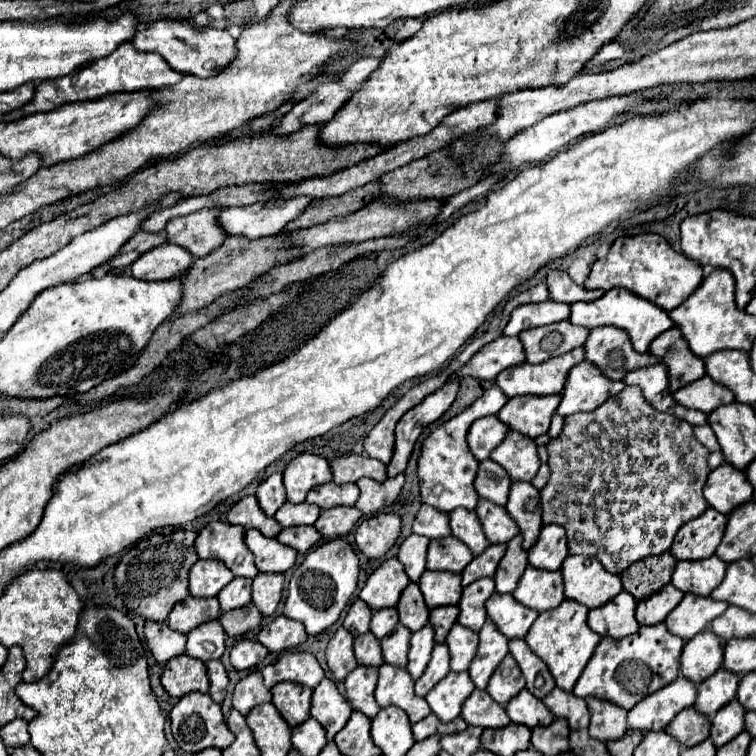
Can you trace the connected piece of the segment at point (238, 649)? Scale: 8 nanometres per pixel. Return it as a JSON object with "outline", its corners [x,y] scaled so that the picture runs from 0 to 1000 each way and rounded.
{"outline":[[[317,847],[310,852],[304,862],[304,876],[312,886],[336,884],[341,876],[352,870],[354,860],[341,847]]]}

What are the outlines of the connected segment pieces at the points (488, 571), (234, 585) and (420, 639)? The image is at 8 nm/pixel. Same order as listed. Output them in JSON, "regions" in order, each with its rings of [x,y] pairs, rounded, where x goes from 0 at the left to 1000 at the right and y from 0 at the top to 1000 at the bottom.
{"regions":[[[[648,720],[638,733],[632,733],[614,754],[611,754],[611,772],[619,775],[627,767],[635,767],[640,762],[653,762],[656,749],[667,733],[667,720]]],[[[310,765],[304,772],[299,772],[299,778],[294,778],[294,783],[288,786],[294,810],[331,799],[331,780],[333,780],[331,775],[333,775],[331,765]]],[[[563,825],[558,833],[545,839],[542,847],[542,862],[540,862],[540,881],[537,886],[548,899],[553,899],[561,889],[561,884],[569,876],[569,862],[574,857],[574,833]]]]}

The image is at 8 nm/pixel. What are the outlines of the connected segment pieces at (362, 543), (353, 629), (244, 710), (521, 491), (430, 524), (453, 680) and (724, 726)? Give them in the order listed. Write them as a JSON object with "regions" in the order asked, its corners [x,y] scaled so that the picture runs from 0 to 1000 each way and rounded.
{"regions":[[[[497,680],[481,685],[471,701],[471,722],[484,738],[505,738],[529,709],[526,680]]],[[[471,791],[466,796],[466,802],[460,804],[460,812],[455,817],[455,831],[466,839],[466,841],[476,841],[481,836],[487,836],[487,825],[492,817],[492,807],[487,804],[484,796],[479,796],[476,791]]],[[[331,889],[328,894],[323,894],[312,910],[310,910],[310,921],[307,921],[307,934],[317,942],[317,944],[328,944],[336,934],[347,931],[347,929],[357,929],[360,918],[357,913],[349,907],[347,902],[347,892],[344,889]]],[[[677,638],[675,656],[672,656],[672,664],[667,672],[675,680],[675,685],[683,688],[683,693],[693,709],[693,714],[690,714],[693,728],[698,728],[709,717],[712,704],[717,698],[712,661],[714,661],[714,653],[701,638]]],[[[558,667],[558,672],[550,680],[545,704],[556,706],[556,709],[563,709],[569,714],[590,712],[590,709],[595,709],[593,680],[590,677],[579,677],[577,672],[569,672],[566,667]]],[[[595,889],[563,918],[563,929],[585,955],[595,955],[608,944],[608,937],[624,913],[627,905],[622,905],[619,889]]],[[[976,926],[963,929],[947,942],[947,947],[942,950],[942,966],[939,966],[939,976],[947,989],[958,987],[984,966],[984,944],[987,939]]]]}

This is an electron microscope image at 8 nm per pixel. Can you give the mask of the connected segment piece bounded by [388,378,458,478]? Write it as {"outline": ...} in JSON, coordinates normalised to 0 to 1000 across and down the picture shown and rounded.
{"outline":[[[598,500],[582,516],[571,519],[569,524],[563,524],[558,529],[558,534],[553,534],[545,542],[540,542],[529,553],[529,558],[524,563],[521,603],[519,603],[519,611],[513,614],[513,632],[521,632],[524,627],[537,622],[545,590],[553,582],[558,566],[566,563],[569,558],[579,556],[595,540],[595,534],[603,526],[603,519],[606,519],[606,500]]]}

